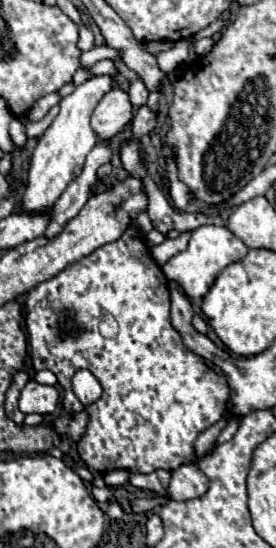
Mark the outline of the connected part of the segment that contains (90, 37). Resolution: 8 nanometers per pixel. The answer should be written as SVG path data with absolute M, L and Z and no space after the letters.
M81 26L81 29L79 29L79 41L77 41L77 47L81 49L81 51L88 51L89 49L92 49L94 47L94 35L85 26Z

